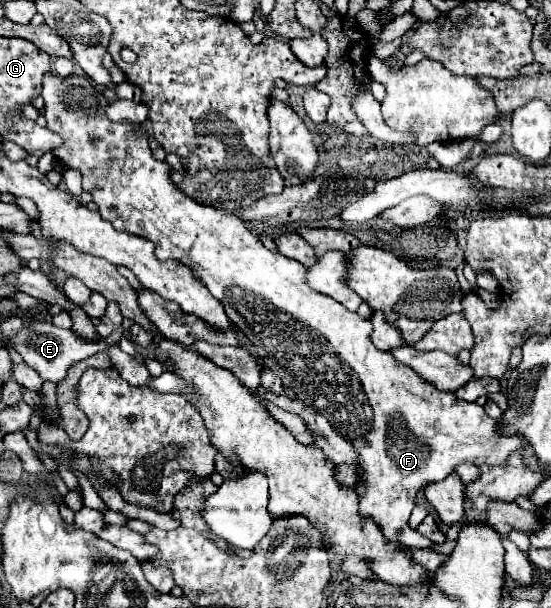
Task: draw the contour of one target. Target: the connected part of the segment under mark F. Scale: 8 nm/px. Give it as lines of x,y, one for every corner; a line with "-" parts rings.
49,72
43,78
41,96
45,100
43,116
47,120
47,128
63,138
63,146
59,146
53,156
63,166
81,172
83,190
93,196
101,218
111,222
117,230
151,240
159,260
179,260
199,274
207,290
225,306
229,320
253,342
257,354
265,360
269,370
283,380
283,386
293,390
297,400
305,406
325,416
333,430
351,442
363,468
357,482
357,494
361,494
361,516
373,518
389,542
401,542
403,546
413,548
417,564
432,576
449,555
434,554
431,548
436,543
409,528
407,520
415,506
417,492
429,482
445,480
461,462
491,466
503,464
511,450
525,446
525,440
521,436
503,436
499,420
489,418
483,406
459,400
453,392
437,390
411,368
393,360
389,352
377,350
369,338
369,320
347,310
333,298
311,290
305,282
305,266
279,252
267,250
235,214
203,206
189,198
189,194
173,184
171,166
153,156
147,144
147,132
141,124
109,120
105,110
111,102
97,92
95,84
87,76
73,74
63,78

